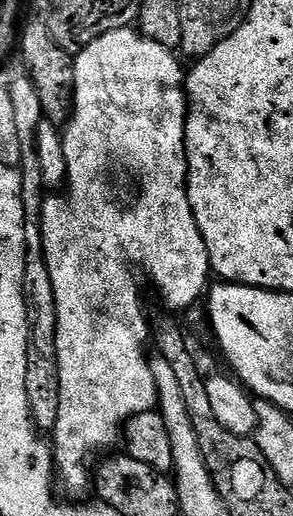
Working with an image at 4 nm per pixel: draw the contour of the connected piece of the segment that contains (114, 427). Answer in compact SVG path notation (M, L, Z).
M126 28L107 32L91 44L81 47L73 63L75 68L73 112L69 115L68 123L63 130L63 156L67 156L67 172L65 173L67 189L60 196L46 197L41 209L43 256L47 264L47 272L51 272L51 288L55 288L55 314L57 316L55 348L59 364L59 420L55 420L55 428L51 431L51 445L60 485L62 482L73 494L83 493L88 486L90 489L93 454L100 455L102 452L112 451L114 449L112 446L122 441L125 423L139 412L154 409L157 404L155 376L151 374L149 363L151 354L150 351L145 351L145 345L148 342L150 345L151 342L151 322L145 319L145 310L141 307L141 290L137 287L136 270L142 270L153 281L153 286L161 293L162 300L173 310L185 310L200 296L202 299L210 285L211 267L207 244L203 244L203 236L199 232L199 224L195 224L195 216L189 199L189 165L185 159L185 116L187 113L185 79L187 74L183 66L181 70L180 61L182 62L182 59L163 44L155 44L155 40L146 38L136 29Z

